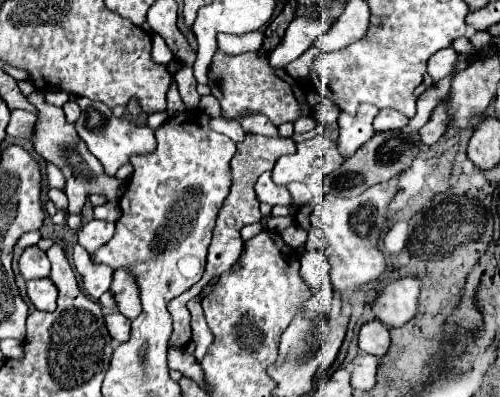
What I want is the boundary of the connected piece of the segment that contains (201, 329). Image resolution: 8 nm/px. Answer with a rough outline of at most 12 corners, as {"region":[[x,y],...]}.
{"region":[[200,298],[188,302],[192,314],[194,356],[202,360],[212,344]]}

